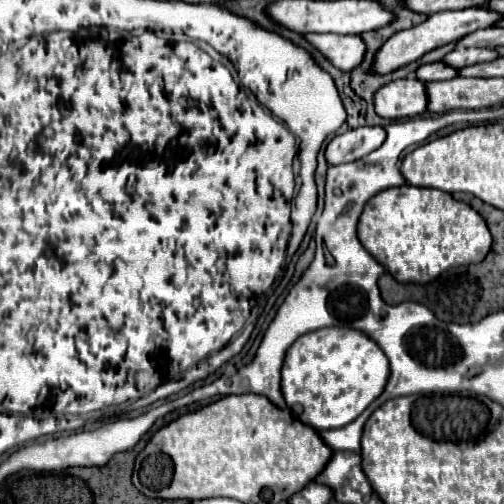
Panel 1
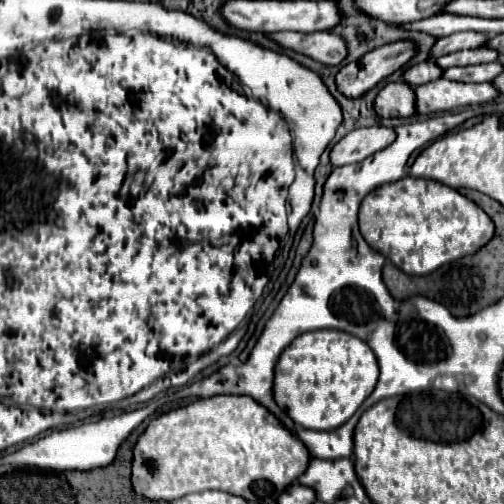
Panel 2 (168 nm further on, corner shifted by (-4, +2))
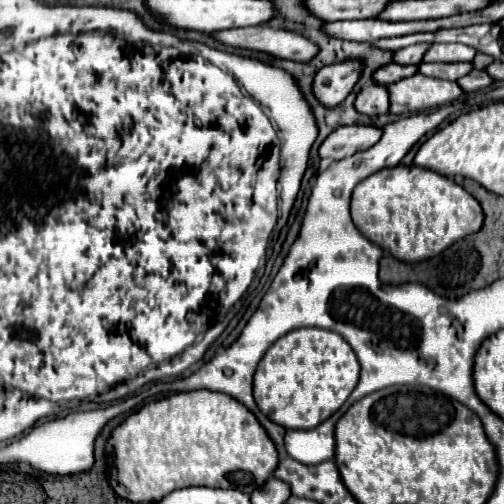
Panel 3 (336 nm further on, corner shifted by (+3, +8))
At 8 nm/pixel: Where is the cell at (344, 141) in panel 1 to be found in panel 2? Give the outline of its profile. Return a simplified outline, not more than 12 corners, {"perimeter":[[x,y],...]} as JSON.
{"perimeter":[[357,128],[331,148],[331,164],[363,162],[387,148],[395,130]]}

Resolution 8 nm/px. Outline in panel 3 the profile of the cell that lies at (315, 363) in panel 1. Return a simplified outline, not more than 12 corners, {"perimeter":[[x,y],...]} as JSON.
{"perimeter":[[336,332],[278,338],[258,408],[310,430],[352,394],[360,364]]}

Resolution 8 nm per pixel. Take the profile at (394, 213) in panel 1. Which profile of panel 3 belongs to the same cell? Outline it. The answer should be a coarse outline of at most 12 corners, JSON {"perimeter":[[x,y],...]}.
{"perimeter":[[418,166],[354,188],[354,226],[400,262],[484,224],[474,196]]}

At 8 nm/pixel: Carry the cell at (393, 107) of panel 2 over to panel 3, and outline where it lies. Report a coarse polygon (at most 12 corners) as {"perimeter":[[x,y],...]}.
{"perimeter":[[370,84],[354,106],[368,116],[388,114],[388,88]]}

